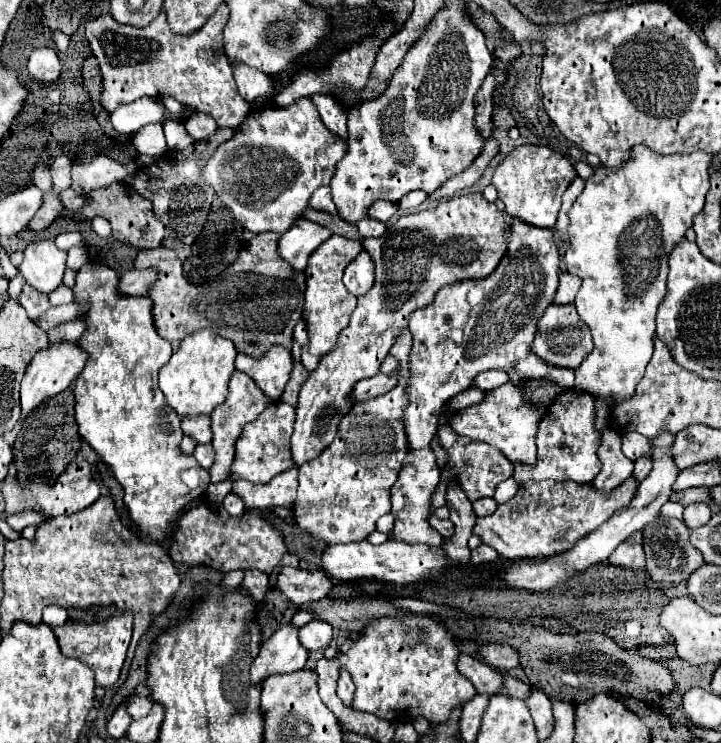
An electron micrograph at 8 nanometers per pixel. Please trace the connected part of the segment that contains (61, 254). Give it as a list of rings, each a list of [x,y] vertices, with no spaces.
[[[51,240],[33,242],[25,248],[25,258],[19,272],[39,292],[53,292],[61,280],[67,264],[67,252],[59,250]]]

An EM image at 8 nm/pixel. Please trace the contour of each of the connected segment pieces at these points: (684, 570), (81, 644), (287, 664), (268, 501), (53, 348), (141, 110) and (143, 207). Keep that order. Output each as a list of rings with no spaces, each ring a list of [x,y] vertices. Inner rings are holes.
[[[659,516],[657,520],[653,520],[653,524],[647,524],[643,528],[643,550],[647,560],[645,570],[655,582],[685,582],[697,568],[705,564],[703,556],[689,542],[689,528],[683,524],[683,520],[661,520]]]
[[[123,612],[121,616],[109,618],[105,622],[93,622],[93,624],[67,620],[65,626],[57,626],[51,630],[57,636],[59,648],[65,656],[77,658],[77,660],[89,664],[89,668],[95,672],[95,684],[97,686],[109,688],[119,680],[119,672],[121,672],[121,666],[125,662],[125,654],[127,654],[127,648],[131,642],[133,612]]]
[[[283,624],[269,640],[261,644],[259,654],[251,664],[253,684],[265,680],[271,674],[295,672],[305,666],[309,652],[301,646],[297,632],[297,626]]]
[[[299,468],[277,474],[269,484],[253,484],[247,480],[235,480],[233,492],[243,498],[247,508],[293,508],[297,498],[297,472]]]
[[[67,340],[51,344],[49,348],[37,352],[21,382],[21,418],[25,418],[45,398],[51,398],[51,396],[57,396],[59,392],[63,392],[79,376],[87,358],[89,356],[85,356],[85,350],[79,348],[77,342],[67,342]]]
[[[143,96],[131,104],[122,105],[110,114],[110,121],[121,134],[132,134],[149,122],[161,122],[165,106],[157,98]]]
[[[113,182],[109,186],[99,188],[97,192],[91,192],[89,198],[91,198],[91,202],[85,208],[81,208],[79,212],[67,212],[67,210],[63,210],[63,214],[73,214],[77,218],[87,218],[87,220],[91,220],[95,216],[103,216],[105,220],[111,222],[113,236],[117,240],[121,240],[121,242],[131,244],[137,250],[151,250],[151,248],[157,248],[157,246],[163,244],[163,240],[165,240],[165,226],[153,214],[151,202],[147,198],[139,196],[135,192],[135,188],[127,186],[125,182],[121,182],[121,184]]]

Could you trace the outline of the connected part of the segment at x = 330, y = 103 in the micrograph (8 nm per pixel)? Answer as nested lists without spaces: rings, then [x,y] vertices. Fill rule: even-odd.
[[[313,94],[311,98],[321,114],[323,124],[341,140],[347,142],[347,112],[341,108],[341,104],[335,102],[335,98],[327,94]]]

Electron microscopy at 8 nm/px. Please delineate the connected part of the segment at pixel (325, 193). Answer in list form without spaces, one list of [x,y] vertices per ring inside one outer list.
[[[329,186],[317,188],[317,192],[313,192],[313,196],[311,196],[311,200],[309,200],[309,206],[311,206],[311,208],[317,208],[317,210],[331,212],[331,214],[337,214],[337,208],[335,208],[335,204],[333,204],[331,188],[329,188]]]

